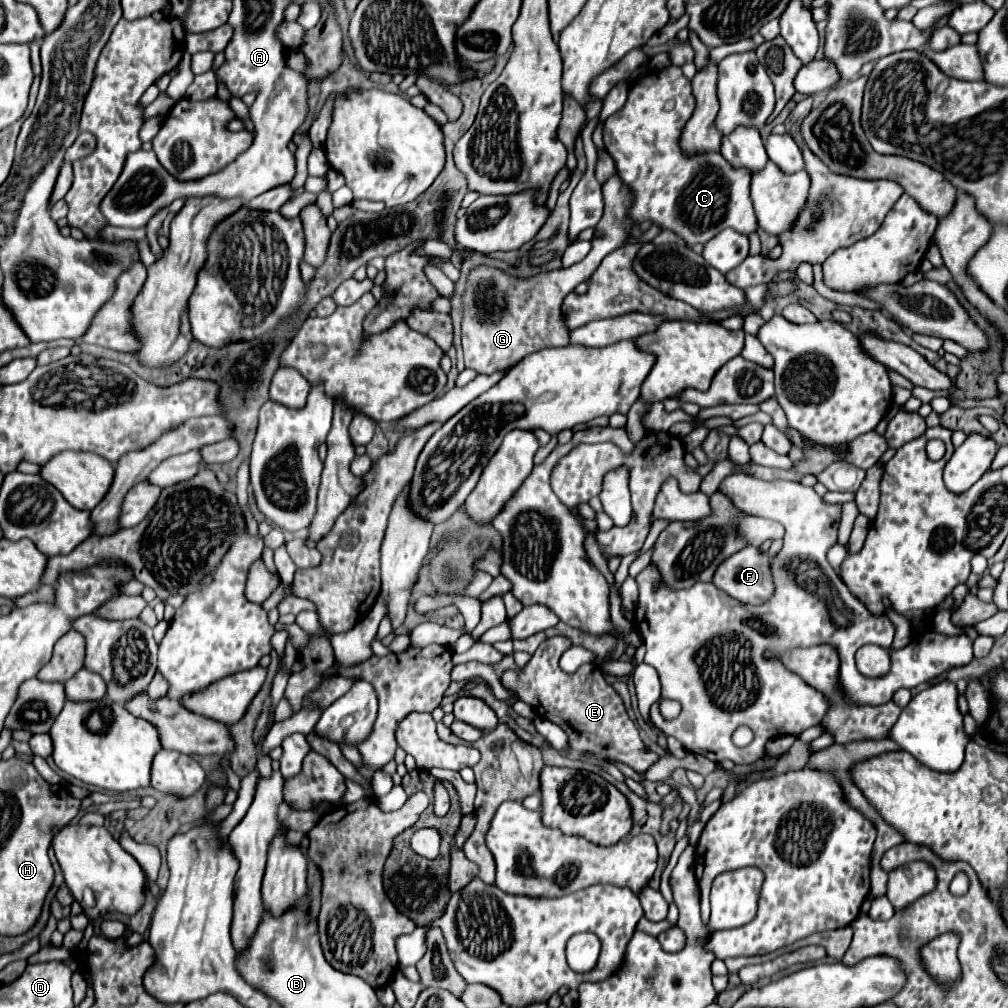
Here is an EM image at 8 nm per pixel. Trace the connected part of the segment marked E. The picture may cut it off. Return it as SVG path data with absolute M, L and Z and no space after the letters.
M547 638L533 654L529 666L525 666L521 672L503 674L503 686L515 690L523 702L533 706L537 712L543 712L547 720L555 722L567 732L571 746L569 758L577 760L583 752L591 752L595 754L595 758L611 762L617 760L631 766L637 772L645 772L655 760L659 760L659 756L643 746L633 720L625 712L621 696L613 690L611 684L607 684L601 668L595 664L579 668L575 674L563 672L559 668L559 658L565 652L565 648L571 648L569 638Z

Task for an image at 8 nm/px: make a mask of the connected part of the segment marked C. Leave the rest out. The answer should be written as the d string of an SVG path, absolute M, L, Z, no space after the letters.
M669 66L657 74L647 76L639 84L631 86L629 98L625 106L615 112L615 116L605 120L605 130L603 130L603 142L609 154L613 156L617 164L617 174L619 178L631 186L635 194L635 202L629 210L631 218L639 224L643 220L653 220L655 224L661 224L665 230L673 230L681 238L685 238L687 246L701 242L705 244L711 240L715 234L719 234L725 228L733 228L745 236L751 232L757 232L757 220L749 196L749 184L751 184L751 174L747 170L735 170L727 160L723 160L721 154L705 154L705 156L683 156L679 152L679 136L693 114L695 108L695 98L691 96L691 82L683 76L679 66Z

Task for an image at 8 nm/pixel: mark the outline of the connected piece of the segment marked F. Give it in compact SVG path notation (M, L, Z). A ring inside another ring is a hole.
M751 546L729 556L717 568L713 582L743 604L763 604L775 590L769 556Z

